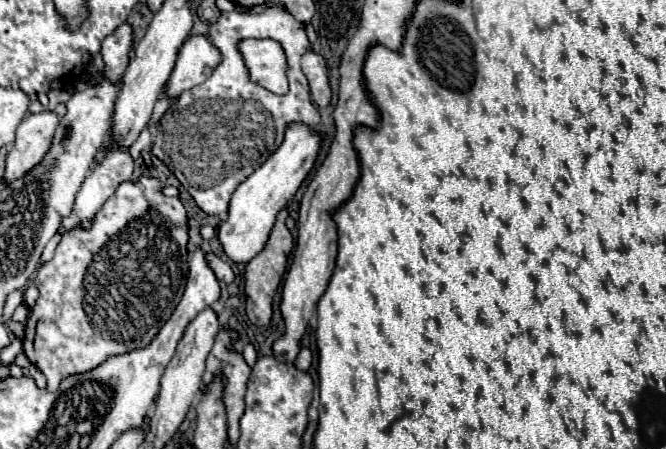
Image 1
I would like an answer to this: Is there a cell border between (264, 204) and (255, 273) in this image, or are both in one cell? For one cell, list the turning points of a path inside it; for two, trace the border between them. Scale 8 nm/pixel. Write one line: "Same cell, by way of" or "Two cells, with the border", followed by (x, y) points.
Two cells, with the border (244, 266), (253, 257), (256, 257), (257, 253), (263, 250), (263, 247), (265, 247), (269, 240), (269, 235), (274, 227), (277, 215), (286, 208)

